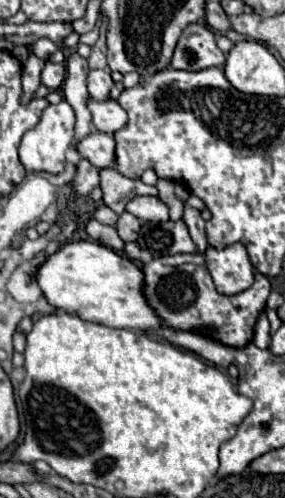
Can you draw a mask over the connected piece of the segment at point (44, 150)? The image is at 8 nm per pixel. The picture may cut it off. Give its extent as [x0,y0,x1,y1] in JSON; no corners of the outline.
[18,100,74,174]

